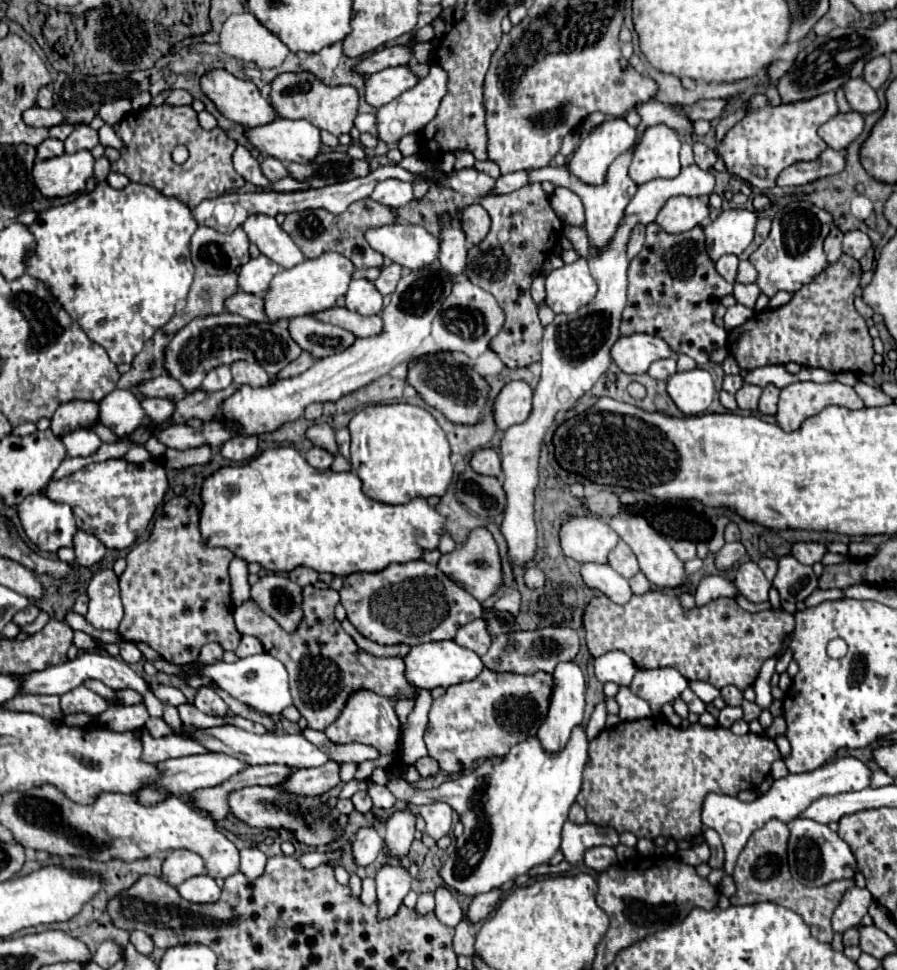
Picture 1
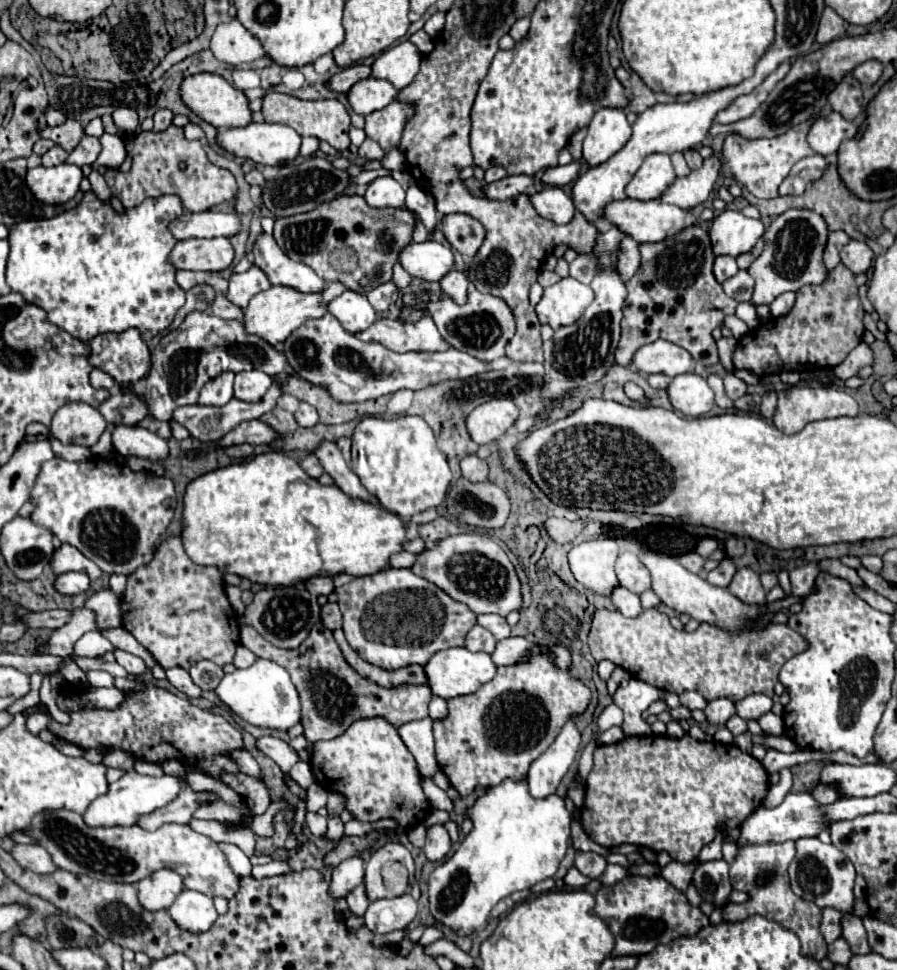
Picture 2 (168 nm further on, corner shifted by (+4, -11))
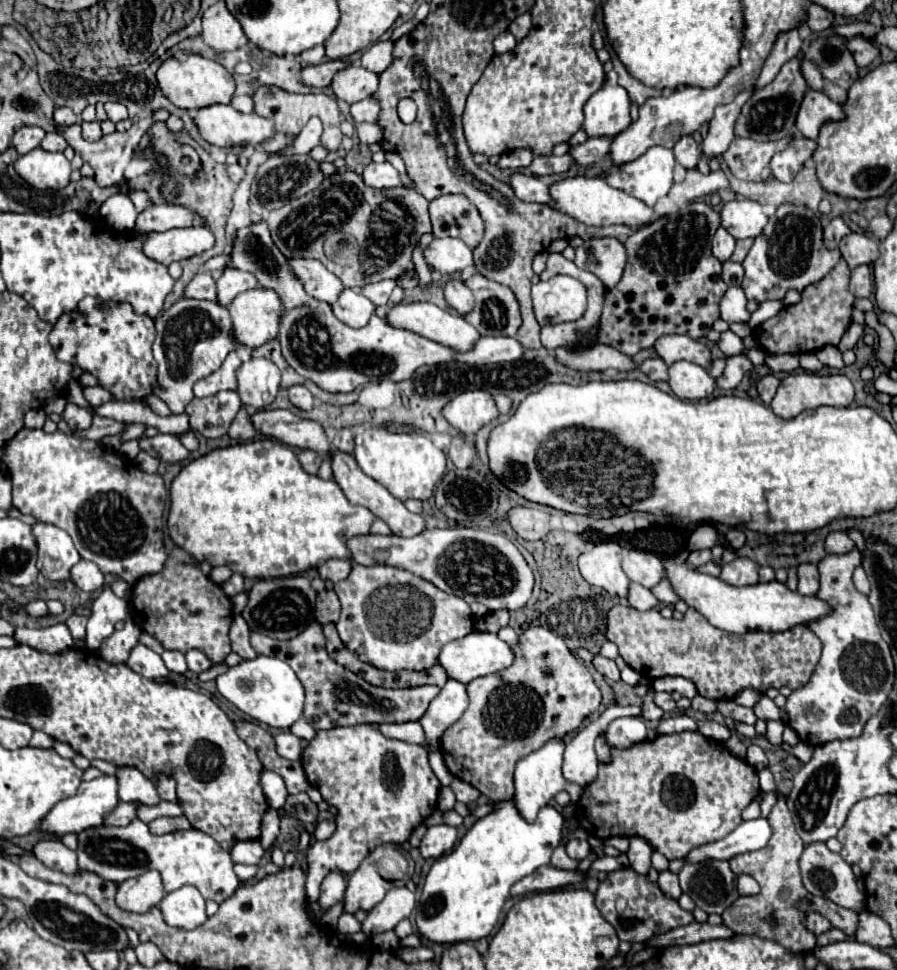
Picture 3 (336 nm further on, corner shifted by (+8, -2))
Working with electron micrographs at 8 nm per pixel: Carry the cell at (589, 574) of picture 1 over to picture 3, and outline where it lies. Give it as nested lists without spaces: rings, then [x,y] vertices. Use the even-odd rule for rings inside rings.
[[[630,583],[626,599],[628,599],[628,605],[638,611],[646,611],[646,609],[652,609],[658,605],[658,599],[650,593],[650,589],[636,585],[636,583]]]

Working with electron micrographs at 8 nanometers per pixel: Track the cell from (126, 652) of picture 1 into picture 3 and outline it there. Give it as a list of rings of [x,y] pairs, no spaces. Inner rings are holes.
[[[140,643],[130,651],[130,657],[128,657],[126,665],[132,671],[136,671],[136,673],[140,673],[142,677],[148,677],[148,679],[170,675],[170,671],[166,669],[164,661],[160,659],[160,655],[152,653],[148,647],[144,647]]]

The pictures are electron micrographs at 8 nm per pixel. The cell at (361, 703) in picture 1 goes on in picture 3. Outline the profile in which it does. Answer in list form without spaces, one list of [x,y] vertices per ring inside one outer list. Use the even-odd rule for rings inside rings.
[[[354,725],[336,727],[330,731],[318,731],[302,753],[302,767],[312,787],[316,787],[328,805],[338,809],[336,831],[326,841],[314,841],[308,847],[308,873],[306,873],[306,895],[310,903],[318,901],[320,883],[332,869],[346,875],[358,869],[362,859],[382,843],[404,843],[414,827],[418,827],[436,809],[440,781],[428,765],[428,753],[422,745],[410,745],[398,739],[384,737],[376,725]]]

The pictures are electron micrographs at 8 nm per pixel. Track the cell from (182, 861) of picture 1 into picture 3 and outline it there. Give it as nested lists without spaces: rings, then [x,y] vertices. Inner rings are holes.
[[[146,871],[140,877],[134,877],[134,879],[120,883],[116,903],[122,909],[134,911],[134,913],[144,913],[150,907],[158,905],[164,895],[166,895],[166,891],[162,887],[160,873],[158,871]]]

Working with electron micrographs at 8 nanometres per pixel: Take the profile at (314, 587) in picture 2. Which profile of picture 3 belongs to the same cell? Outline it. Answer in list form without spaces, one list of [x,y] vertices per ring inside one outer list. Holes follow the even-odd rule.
[[[332,559],[332,561],[326,561],[326,563],[322,563],[322,565],[318,567],[318,575],[320,575],[324,581],[330,579],[332,583],[336,583],[336,581],[342,581],[344,577],[348,577],[350,569],[352,569],[350,561],[336,561],[336,559]]]

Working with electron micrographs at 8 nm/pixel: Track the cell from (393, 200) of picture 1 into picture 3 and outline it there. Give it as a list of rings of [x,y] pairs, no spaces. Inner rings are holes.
[[[368,163],[364,169],[364,183],[372,189],[388,189],[388,187],[398,187],[400,183],[400,175],[398,171],[388,163]]]

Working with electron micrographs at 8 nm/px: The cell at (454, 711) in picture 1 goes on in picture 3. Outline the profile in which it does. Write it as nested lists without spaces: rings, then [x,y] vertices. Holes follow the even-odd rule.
[[[530,627],[518,637],[516,645],[510,645],[510,649],[514,653],[514,663],[510,667],[494,675],[478,677],[466,685],[470,705],[464,711],[464,715],[444,731],[440,739],[440,751],[450,773],[470,783],[472,787],[476,787],[490,801],[502,801],[512,797],[514,767],[522,757],[532,753],[532,743],[536,751],[548,739],[564,737],[568,731],[578,729],[582,719],[594,713],[602,699],[600,689],[596,687],[586,665],[580,663],[580,659],[570,653],[564,639],[552,629]]]

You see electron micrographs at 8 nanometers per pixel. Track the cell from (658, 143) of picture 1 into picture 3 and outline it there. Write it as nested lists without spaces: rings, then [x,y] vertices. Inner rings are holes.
[[[650,147],[638,159],[608,171],[604,177],[608,185],[638,197],[646,205],[656,205],[672,187],[672,169],[676,165],[672,149]]]

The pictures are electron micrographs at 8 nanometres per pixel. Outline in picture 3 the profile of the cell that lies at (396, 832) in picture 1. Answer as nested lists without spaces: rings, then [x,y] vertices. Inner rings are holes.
[[[362,861],[360,867],[348,877],[348,889],[344,895],[344,911],[354,913],[358,909],[372,909],[384,899],[384,895],[396,887],[378,875],[378,869],[368,861]]]

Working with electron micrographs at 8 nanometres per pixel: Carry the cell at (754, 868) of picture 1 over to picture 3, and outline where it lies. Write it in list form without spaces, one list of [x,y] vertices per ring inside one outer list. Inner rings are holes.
[[[774,807],[770,821],[772,821],[772,827],[776,829],[776,833],[772,835],[772,841],[768,841],[768,845],[764,849],[740,853],[730,859],[730,867],[736,875],[746,873],[758,881],[760,893],[754,897],[738,897],[722,913],[722,921],[734,933],[758,935],[764,939],[772,939],[796,953],[808,953],[808,951],[816,949],[818,941],[816,941],[816,935],[812,931],[808,931],[808,927],[804,925],[806,913],[798,907],[798,903],[808,895],[808,891],[804,889],[804,885],[800,881],[800,867],[798,867],[798,859],[804,849],[804,843],[802,843],[800,835],[796,833],[792,817],[786,807]]]

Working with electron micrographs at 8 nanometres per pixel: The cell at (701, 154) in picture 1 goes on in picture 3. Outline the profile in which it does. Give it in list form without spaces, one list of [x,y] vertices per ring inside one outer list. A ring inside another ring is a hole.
[[[682,137],[676,145],[674,145],[674,157],[676,161],[686,167],[686,169],[694,169],[698,165],[698,143],[692,137]]]

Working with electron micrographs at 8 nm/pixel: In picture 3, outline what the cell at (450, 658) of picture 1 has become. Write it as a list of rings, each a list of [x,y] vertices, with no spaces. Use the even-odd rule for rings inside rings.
[[[470,633],[466,637],[462,637],[462,639],[446,643],[440,649],[438,663],[446,671],[448,679],[456,679],[460,683],[468,683],[468,681],[472,681],[476,677],[484,677],[484,675],[498,673],[498,671],[506,669],[512,663],[512,651],[510,651],[508,643],[500,641],[494,633]]]

